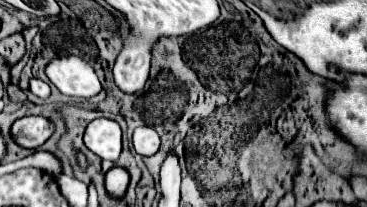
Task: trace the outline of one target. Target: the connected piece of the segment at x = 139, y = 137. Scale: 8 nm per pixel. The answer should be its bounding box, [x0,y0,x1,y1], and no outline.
[132,127,160,155]

